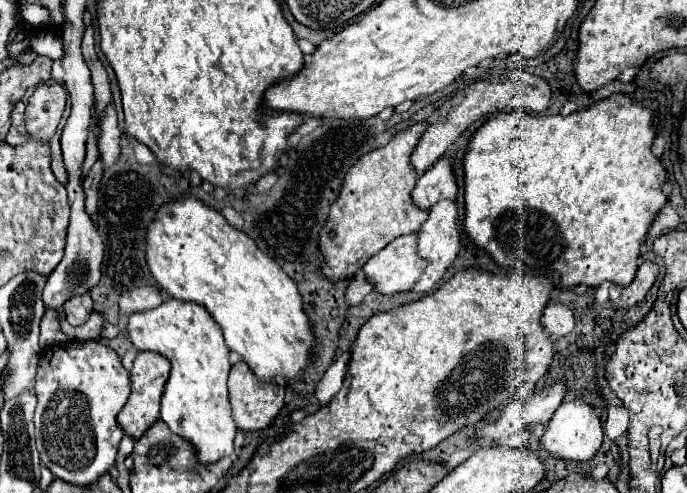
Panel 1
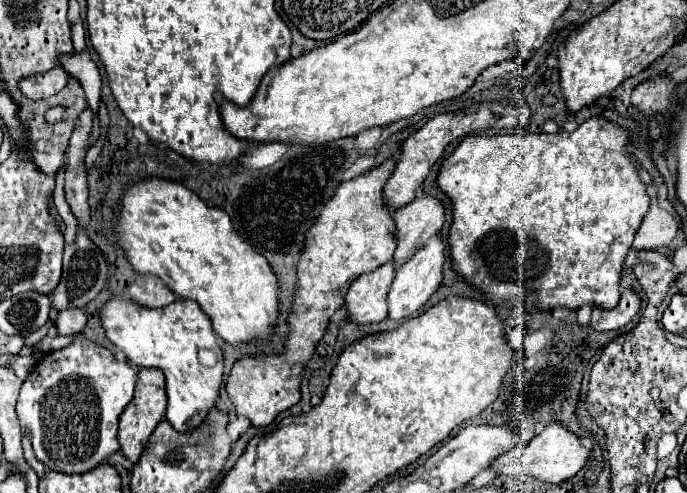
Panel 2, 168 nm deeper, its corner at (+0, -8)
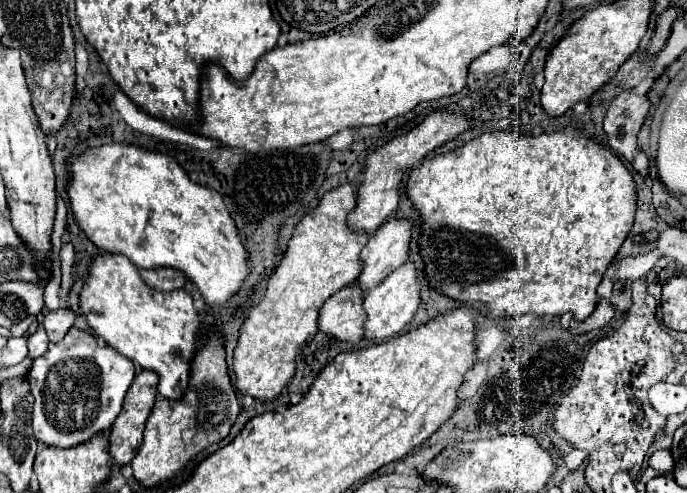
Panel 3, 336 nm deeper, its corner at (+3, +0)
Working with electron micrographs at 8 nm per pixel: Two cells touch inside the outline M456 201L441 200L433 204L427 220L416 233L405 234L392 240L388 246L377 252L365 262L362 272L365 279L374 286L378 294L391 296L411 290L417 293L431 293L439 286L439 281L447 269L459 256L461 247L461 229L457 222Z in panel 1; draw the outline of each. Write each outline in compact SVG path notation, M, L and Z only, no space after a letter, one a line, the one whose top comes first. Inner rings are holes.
M441 200L441 202L433 204L429 210L427 220L416 231L417 254L421 260L427 261L427 266L421 272L420 279L412 285L412 292L431 293L434 291L439 286L439 281L447 272L448 267L453 264L456 256L459 256L462 231L457 222L457 216L456 201Z
M415 233L392 240L388 246L365 262L362 272L378 294L391 296L412 289L427 261L417 254Z

